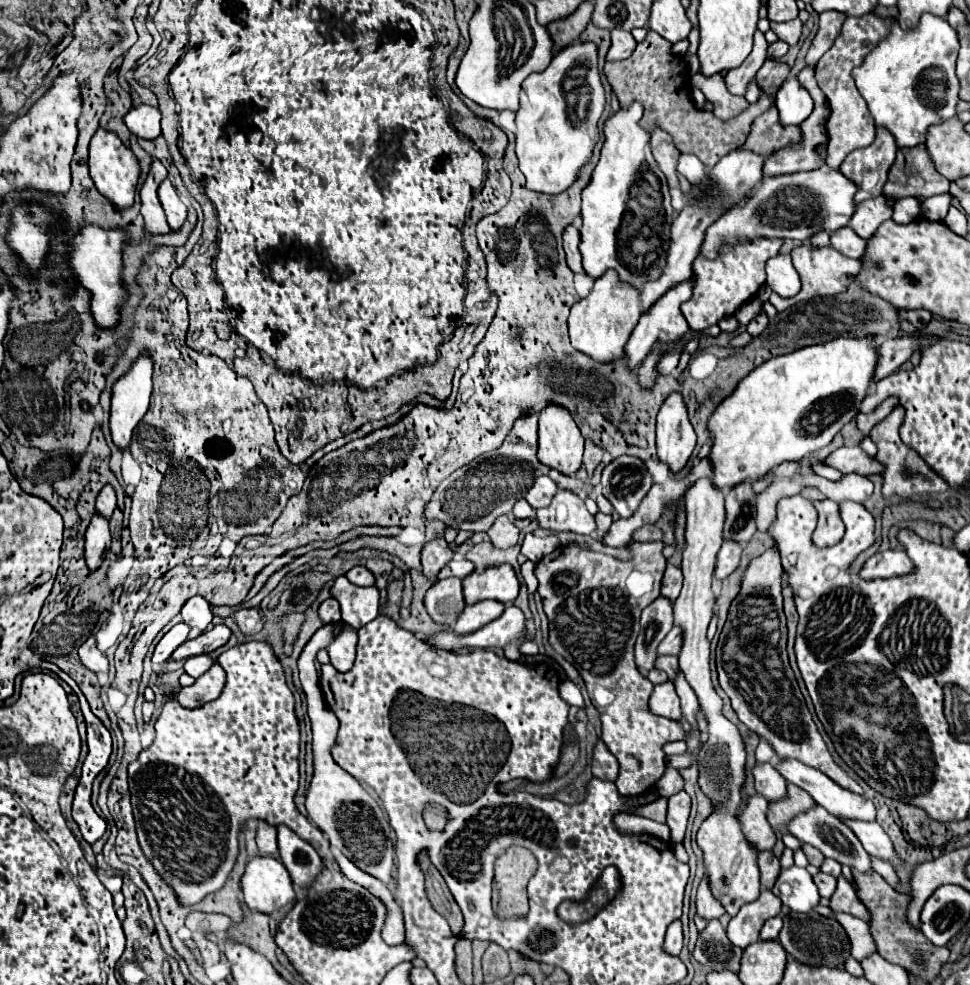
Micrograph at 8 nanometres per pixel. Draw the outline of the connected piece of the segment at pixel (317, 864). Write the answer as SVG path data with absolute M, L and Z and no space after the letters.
M284 825L278 827L278 847L292 881L302 889L308 889L308 885L316 881L324 869L320 855L312 849L312 845L308 845L308 841L300 839Z

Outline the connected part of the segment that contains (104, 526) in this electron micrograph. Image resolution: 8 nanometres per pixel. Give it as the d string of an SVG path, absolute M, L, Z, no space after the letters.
M94 513L88 529L86 529L86 563L90 569L98 569L102 559L106 557L106 549L110 547L110 529L108 519L100 513Z

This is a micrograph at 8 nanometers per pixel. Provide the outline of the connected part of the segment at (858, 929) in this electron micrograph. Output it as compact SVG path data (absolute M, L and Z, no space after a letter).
M834 913L834 917L846 929L850 943L852 943L852 957L856 961L862 961L864 957L876 953L876 941L872 941L866 921L858 919L858 917L850 917L848 913Z

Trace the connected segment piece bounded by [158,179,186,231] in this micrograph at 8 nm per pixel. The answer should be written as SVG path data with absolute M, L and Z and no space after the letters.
M164 179L160 189L158 189L158 197L160 197L160 203L164 207L164 213L166 213L166 219L168 219L168 225L170 229L180 229L180 225L184 223L186 219L186 205L180 201L174 185L170 179Z

